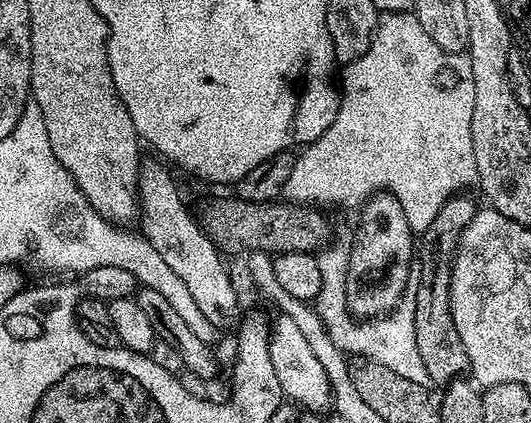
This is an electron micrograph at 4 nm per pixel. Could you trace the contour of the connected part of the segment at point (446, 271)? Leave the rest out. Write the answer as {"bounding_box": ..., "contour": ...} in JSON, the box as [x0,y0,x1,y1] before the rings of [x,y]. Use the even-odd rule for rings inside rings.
{"bounding_box":[414,193,477,389],"contour":[[[467,193],[452,194],[450,199],[437,209],[437,217],[429,224],[417,239],[417,287],[415,288],[416,313],[414,324],[417,333],[417,348],[425,361],[426,372],[432,377],[434,386],[443,389],[448,383],[466,376],[469,371],[469,357],[465,353],[465,344],[461,342],[461,333],[453,325],[451,312],[451,266],[455,260],[455,251],[459,239],[465,233],[469,221],[473,221],[477,204]]]}

